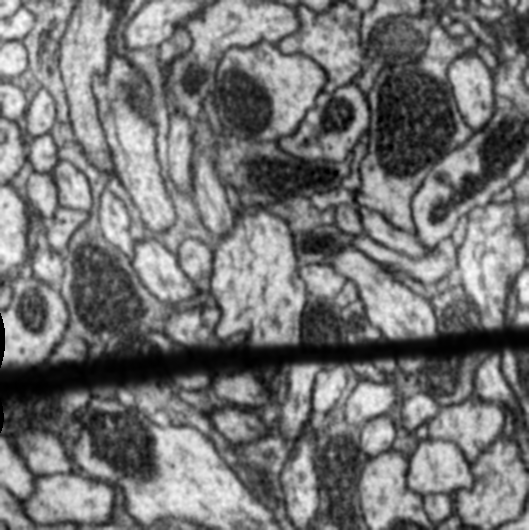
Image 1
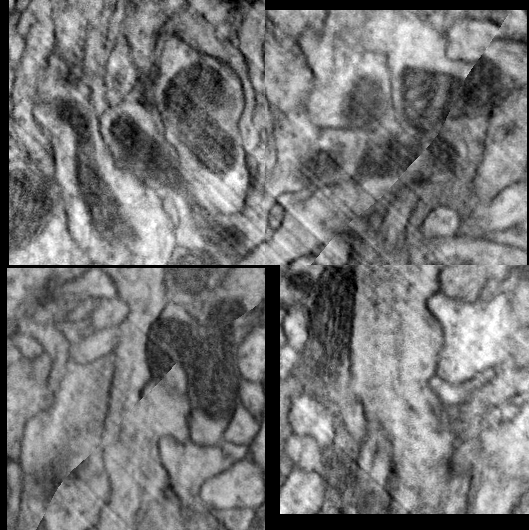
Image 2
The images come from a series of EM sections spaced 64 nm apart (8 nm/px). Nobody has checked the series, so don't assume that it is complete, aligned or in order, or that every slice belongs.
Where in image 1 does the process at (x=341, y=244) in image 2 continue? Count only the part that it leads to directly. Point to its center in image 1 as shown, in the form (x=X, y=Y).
(x=319, y=280)

